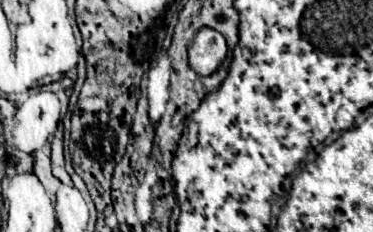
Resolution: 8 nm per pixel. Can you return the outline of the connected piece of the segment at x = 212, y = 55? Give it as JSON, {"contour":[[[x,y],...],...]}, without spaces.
{"contour":[[[205,27],[197,33],[195,41],[189,47],[189,63],[201,77],[207,77],[219,69],[227,57],[227,51],[229,49],[223,35]]]}

